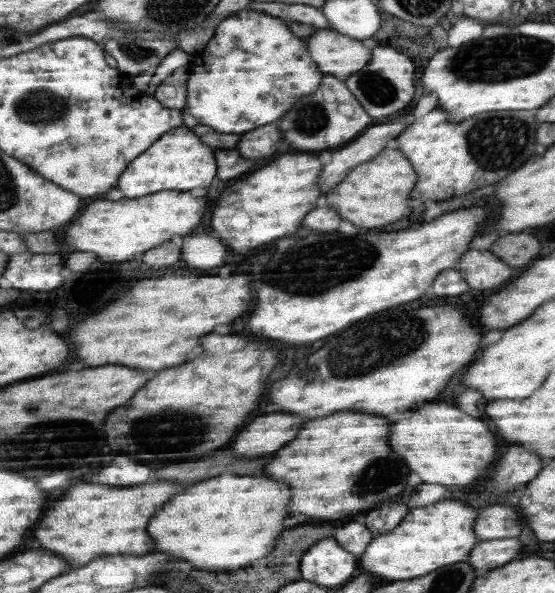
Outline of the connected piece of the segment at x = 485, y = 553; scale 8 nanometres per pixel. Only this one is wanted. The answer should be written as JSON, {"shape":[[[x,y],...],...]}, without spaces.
{"shape":[[[503,539],[503,541],[479,541],[475,553],[469,557],[469,565],[473,569],[491,571],[499,565],[505,565],[519,557],[521,543],[517,539]]]}

